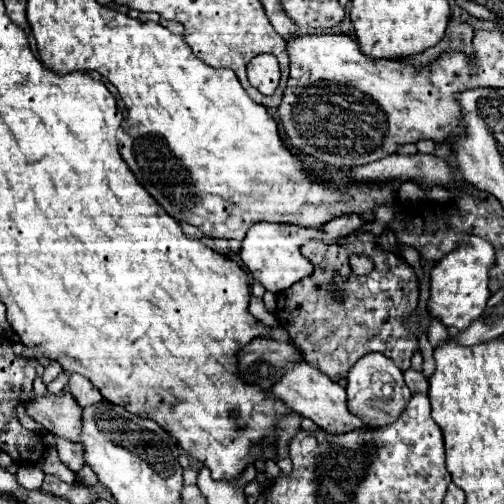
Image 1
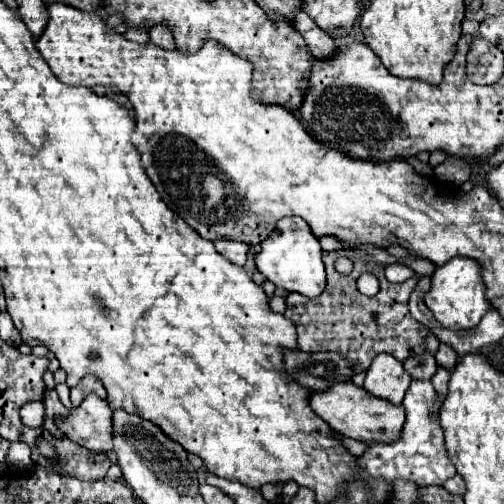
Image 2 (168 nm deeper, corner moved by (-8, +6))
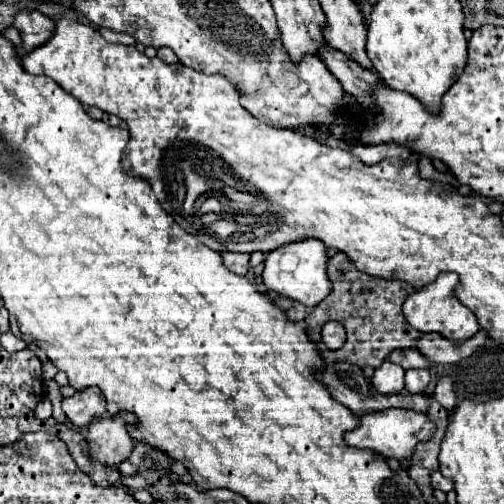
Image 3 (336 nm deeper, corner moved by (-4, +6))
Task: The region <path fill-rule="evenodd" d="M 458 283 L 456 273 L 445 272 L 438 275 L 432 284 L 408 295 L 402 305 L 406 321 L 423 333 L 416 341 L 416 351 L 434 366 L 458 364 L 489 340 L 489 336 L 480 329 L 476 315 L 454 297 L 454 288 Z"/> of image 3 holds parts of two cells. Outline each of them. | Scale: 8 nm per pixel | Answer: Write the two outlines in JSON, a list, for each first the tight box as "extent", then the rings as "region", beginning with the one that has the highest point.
[{"extent":[402,272,480,342],"region":[[[445,272],[438,275],[438,279],[435,279],[432,284],[408,295],[402,305],[406,321],[412,325],[412,328],[423,334],[440,334],[443,338],[457,342],[472,338],[480,331],[480,326],[476,315],[454,297],[454,288],[458,283],[459,276],[456,273]]]},{"extent":[415,329,489,366],"region":[[[482,329],[472,338],[459,342],[443,338],[440,334],[429,333],[417,339],[415,349],[434,366],[454,365],[471,356],[487,340],[489,336]]]}]

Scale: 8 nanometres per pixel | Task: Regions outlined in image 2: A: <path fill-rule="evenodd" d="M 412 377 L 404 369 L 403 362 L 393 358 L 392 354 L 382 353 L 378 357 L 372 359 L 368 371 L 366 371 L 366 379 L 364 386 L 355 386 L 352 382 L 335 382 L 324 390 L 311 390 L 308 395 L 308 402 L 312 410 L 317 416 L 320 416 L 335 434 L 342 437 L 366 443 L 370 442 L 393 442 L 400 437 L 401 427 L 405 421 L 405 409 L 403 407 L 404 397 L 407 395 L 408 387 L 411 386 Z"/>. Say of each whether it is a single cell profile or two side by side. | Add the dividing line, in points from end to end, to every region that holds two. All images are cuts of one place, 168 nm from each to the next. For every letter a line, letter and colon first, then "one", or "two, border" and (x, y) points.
A: two, border (363, 387), (370, 396), (379, 397), (390, 404), (402, 405)

